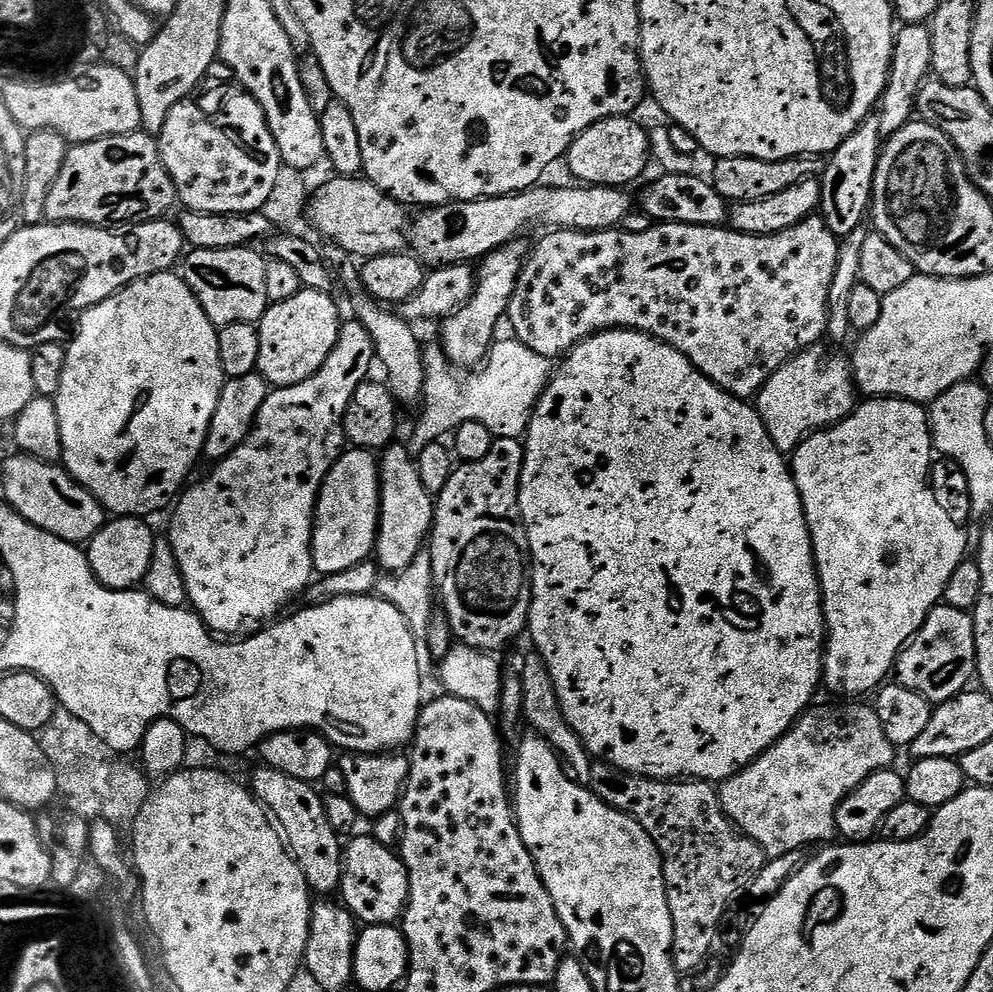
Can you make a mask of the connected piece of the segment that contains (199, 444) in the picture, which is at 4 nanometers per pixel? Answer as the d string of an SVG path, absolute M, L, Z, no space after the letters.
M175 271L159 272L128 284L122 291L115 292L101 304L96 304L80 315L80 323L67 349L66 370L62 370L62 386L58 386L58 394L54 397L58 410L58 426L62 426L63 467L69 476L77 480L104 507L105 513L113 517L148 518L151 512L160 512L164 507L167 509L181 495L185 487L184 479L191 474L196 459L201 459L206 434L210 430L210 418L214 418L214 409L218 406L218 398L222 394L226 379L222 370L222 358L218 358L216 325L210 322L206 310L202 310L198 298L184 281L183 275Z

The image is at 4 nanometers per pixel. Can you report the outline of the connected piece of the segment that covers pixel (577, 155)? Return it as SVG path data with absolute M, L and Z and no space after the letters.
M612 116L590 126L569 146L566 153L568 168L584 186L618 188L628 186L650 164L650 136L643 132L628 116Z

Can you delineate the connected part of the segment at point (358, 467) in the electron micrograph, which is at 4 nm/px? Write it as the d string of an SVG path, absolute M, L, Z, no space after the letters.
M349 447L341 451L340 456L334 462L334 466L326 474L326 478L320 487L320 497L316 500L316 511L312 513L312 567L320 576L338 574L342 570L350 570L358 562L369 559L373 555L376 546L376 532L380 528L380 465L377 457L367 448Z

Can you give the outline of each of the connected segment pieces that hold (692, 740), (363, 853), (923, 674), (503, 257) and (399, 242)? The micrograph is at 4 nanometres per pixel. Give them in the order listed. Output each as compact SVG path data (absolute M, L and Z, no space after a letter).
M630 328L595 332L581 344L572 347L571 352L559 361L554 375L548 381L548 387L541 394L536 408L532 411L532 421L526 433L524 444L524 465L520 479L520 513L528 531L528 550L530 553L530 579L532 582L532 605L528 615L527 635L532 635L531 647L539 652L546 662L550 676L554 678L554 688L560 699L564 717L584 747L588 755L597 761L612 764L635 776L649 776L652 780L706 780L723 782L738 774L746 766L750 766L758 757L775 746L796 721L813 707L816 691L821 691L824 674L824 645L826 629L824 627L824 597L820 595L820 580L816 577L816 559L812 553L812 535L804 517L802 498L798 494L798 486L792 477L792 469L785 453L774 446L762 418L751 403L745 402L739 396L732 396L722 390L710 378L706 378L674 346L662 342L645 332L633 332Z
M356 834L343 849L344 863L340 874L339 899L352 911L361 925L395 925L408 906L408 871L404 861L389 845L378 842L375 836Z
M943 602L937 604L910 643L900 652L894 669L895 679L922 694L933 706L954 698L973 683L976 674L974 622L971 615Z
M511 242L488 253L478 264L478 279L472 297L453 316L443 321L442 347L448 361L456 370L476 370L488 358L488 352L497 339L496 327L505 319L510 298L518 286L520 271L524 269L526 248L520 242Z
M333 175L331 177L332 180L328 180L324 185L321 186L320 189L317 190L316 193L311 194L310 199L307 201L306 207L306 217L308 222L312 225L313 228L316 228L320 231L323 239L330 244L336 244L342 248L342 250L346 250L351 254L351 256L355 258L367 258L370 256L385 256L386 254L394 254L395 252L404 252L406 248L406 233L410 228L410 216L408 220L408 216L406 213L405 205L401 204L399 200L393 198L393 196L387 196L382 190L378 190L378 186L374 186L367 180L366 178L357 178L355 176L338 176Z

